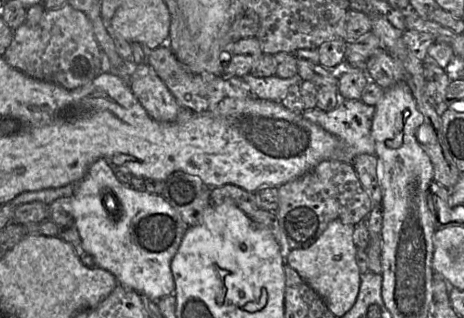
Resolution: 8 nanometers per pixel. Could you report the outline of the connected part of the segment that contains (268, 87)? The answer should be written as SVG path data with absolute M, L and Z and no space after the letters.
M249 73L243 76L242 79L248 84L252 96L274 102L281 102L290 86L301 85L303 81L298 73L291 78L280 78L275 75L256 77Z

